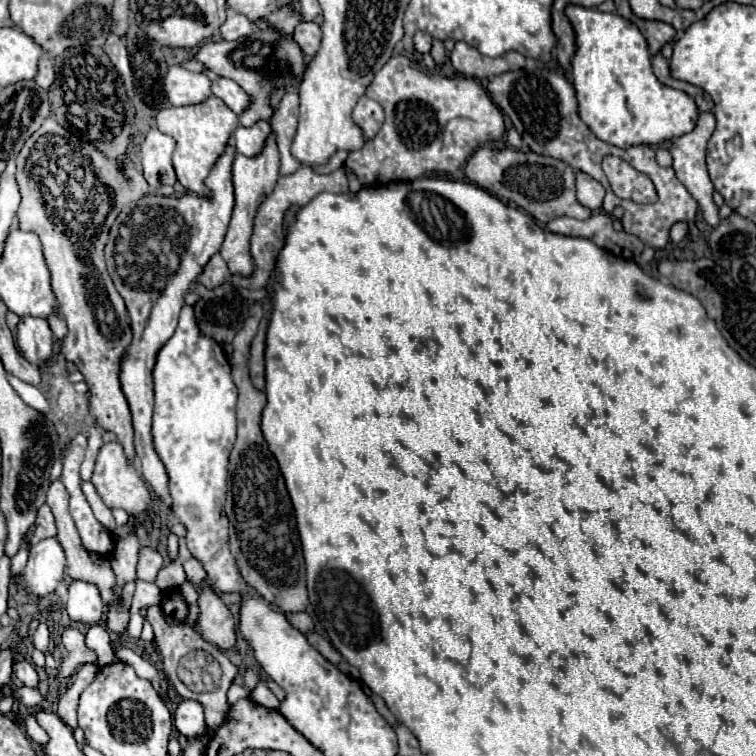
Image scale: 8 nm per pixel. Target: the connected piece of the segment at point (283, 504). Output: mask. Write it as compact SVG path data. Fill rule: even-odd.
M252 302L242 330L232 340L234 356L232 356L230 364L232 364L234 384L238 386L238 392L240 392L240 400L238 400L238 438L236 438L236 444L230 452L230 464L228 464L228 498L226 498L226 516L230 520L228 546L230 546L232 556L236 558L242 580L256 594L260 594L266 602L276 602L280 606L280 610L284 610L284 612L302 612L308 606L306 566L304 566L300 536L298 536L298 528L296 528L296 520L294 520L294 508L292 508L288 490L284 486L284 478L282 478L282 472L278 468L278 462L276 462L274 454L268 450L268 444L266 444L262 430L260 430L260 416L262 416L262 410L266 406L266 394L254 388L250 374L248 374L250 342L256 336L256 330L258 330L262 316L264 314L258 314L258 304Z

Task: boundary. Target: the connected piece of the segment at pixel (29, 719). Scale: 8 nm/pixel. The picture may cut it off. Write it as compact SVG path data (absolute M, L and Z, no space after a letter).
M28 715L23 722L29 738L41 745L46 744L49 741L48 734L40 727L32 715Z

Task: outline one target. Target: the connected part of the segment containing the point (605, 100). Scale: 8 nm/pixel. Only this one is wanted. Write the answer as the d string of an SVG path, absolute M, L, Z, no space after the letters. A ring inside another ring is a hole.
M570 4L566 8L576 32L576 54L572 78L578 98L578 112L586 126L604 142L618 148L636 144L660 144L690 132L698 120L698 106L692 96L662 84L654 72L648 44L638 26L616 12L600 12Z

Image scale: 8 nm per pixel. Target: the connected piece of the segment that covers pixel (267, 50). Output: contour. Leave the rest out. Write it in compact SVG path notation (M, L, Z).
M268 28L264 32L256 32L252 36L246 36L246 38L234 40L234 42L228 42L228 40L204 42L198 48L196 60L200 60L208 70L238 82L254 98L248 112L244 112L240 116L242 126L252 126L258 120L270 120L270 116L274 112L272 104L270 104L272 92L276 88L288 90L288 88L298 86L302 82L302 76L308 66L304 60L304 52L294 42L294 38L288 34L282 34L274 28Z

